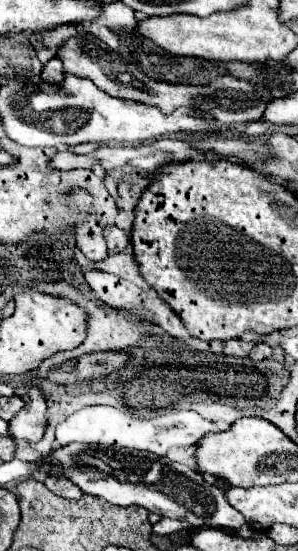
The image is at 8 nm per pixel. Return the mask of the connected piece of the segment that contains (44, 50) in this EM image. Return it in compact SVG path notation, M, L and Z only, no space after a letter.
M64 24L64 26L58 26L58 28L50 28L50 30L40 30L40 32L34 32L30 36L30 44L34 46L36 50L36 56L42 64L46 64L48 60L56 58L60 48L64 46L64 42L68 38L74 38L76 36L76 26L72 24Z

